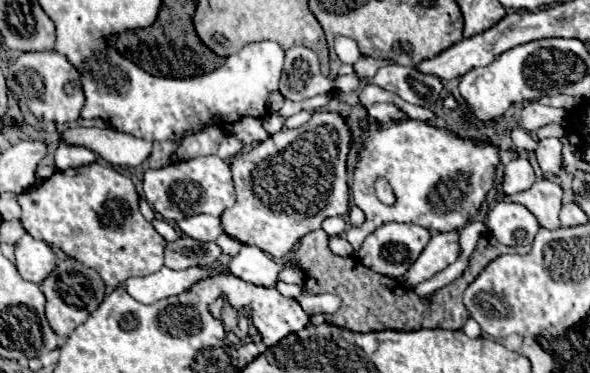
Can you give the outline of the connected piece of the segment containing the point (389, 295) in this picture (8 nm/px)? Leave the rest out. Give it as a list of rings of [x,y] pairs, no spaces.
[[[323,230],[309,232],[301,238],[301,246],[295,252],[301,268],[305,270],[305,288],[311,294],[335,294],[339,296],[341,308],[337,314],[317,314],[311,318],[311,324],[333,324],[351,332],[381,332],[381,330],[401,330],[413,332],[417,328],[445,328],[445,330],[461,330],[469,318],[465,304],[461,302],[463,290],[469,286],[465,276],[461,274],[455,282],[443,286],[435,292],[431,302],[421,300],[413,290],[399,284],[393,278],[381,276],[361,264],[359,258],[343,258],[335,256],[327,248],[327,234]]]

